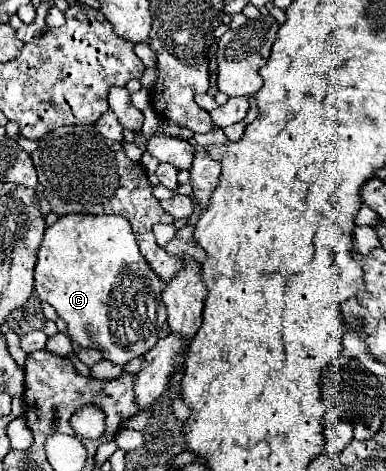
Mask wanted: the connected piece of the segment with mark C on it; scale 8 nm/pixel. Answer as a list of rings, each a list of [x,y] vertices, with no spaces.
[[[70,214],[58,218],[54,226],[46,228],[38,250],[34,280],[34,290],[40,300],[54,306],[56,314],[68,324],[70,340],[80,348],[100,350],[104,360],[112,364],[126,366],[130,360],[144,356],[158,342],[158,332],[166,324],[166,310],[162,304],[162,290],[166,284],[160,282],[160,278],[148,270],[144,258],[140,258],[132,228],[122,216]]]

